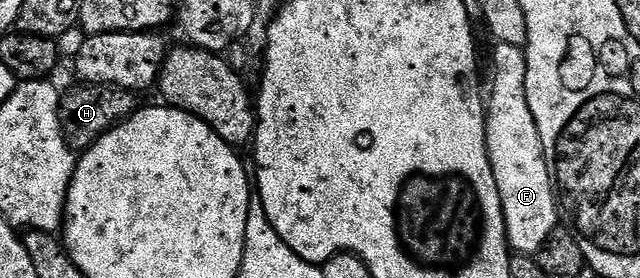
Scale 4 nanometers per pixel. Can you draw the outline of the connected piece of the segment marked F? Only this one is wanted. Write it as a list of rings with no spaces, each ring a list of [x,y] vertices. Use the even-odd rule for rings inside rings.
[[[496,44],[493,49],[496,77],[492,80],[492,93],[486,96],[488,157],[502,198],[509,249],[516,254],[535,254],[558,227],[556,190],[544,161],[542,138],[526,98],[528,58],[525,49],[509,44]]]

